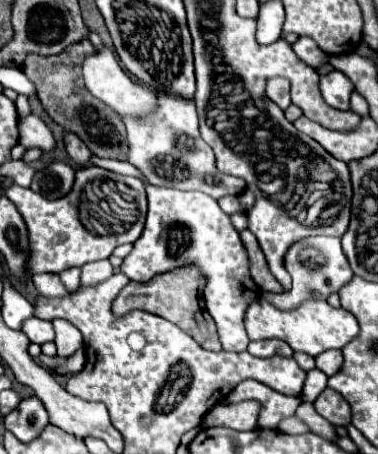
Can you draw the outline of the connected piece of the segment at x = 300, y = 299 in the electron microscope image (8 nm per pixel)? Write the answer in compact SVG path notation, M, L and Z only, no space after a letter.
M316 236L296 242L296 246L292 246L286 254L286 270L292 276L292 288L288 292L282 294L262 292L262 298L280 310L294 310L296 306L308 300L326 300L330 294L338 292L348 280L354 278L352 268L348 266L348 260L340 248L340 240L326 236Z

